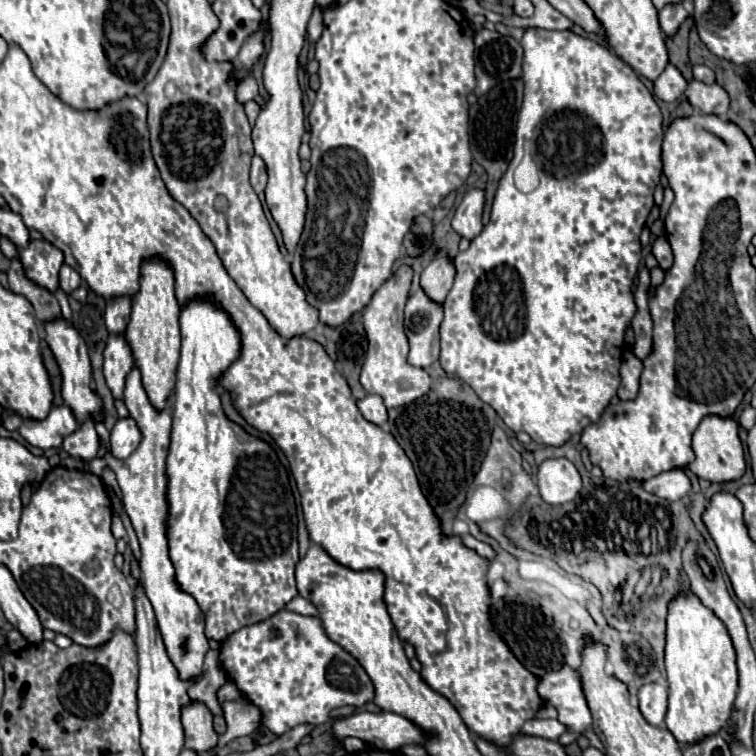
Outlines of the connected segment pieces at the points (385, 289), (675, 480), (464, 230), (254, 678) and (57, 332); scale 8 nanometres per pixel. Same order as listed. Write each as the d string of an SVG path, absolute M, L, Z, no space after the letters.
M408 265L400 267L372 297L368 307L364 309L362 323L368 337L368 353L366 361L362 365L360 383L366 389L366 393L376 393L384 399L384 405L388 409L408 405L414 399L426 395L432 387L430 375L420 369L412 367L408 363L408 339L404 335L404 305L408 299L412 281L412 269Z
M666 471L666 473L660 473L648 481L642 483L646 491L662 497L662 499L668 499L668 501L678 501L682 497L688 495L690 491L690 479L686 477L684 471Z
M470 189L462 203L456 209L452 227L466 239L474 239L482 231L482 209L484 209L484 191Z
M278 611L266 621L242 627L220 647L220 663L234 679L238 689L264 713L264 727L276 735L286 733L288 729L300 723L326 723L330 719L330 711L344 705L362 707L364 703L374 699L374 683L362 669L362 665L346 653L340 645L328 639L318 617L304 617L290 611Z
M64 317L60 319L52 319L48 323L44 323L46 329L46 343L50 345L60 371L62 371L62 397L66 401L66 405L74 411L78 423L82 423L88 417L96 419L96 413L102 413L102 401L100 397L90 389L90 379L92 379L92 369L90 369L90 359L88 359L88 345L84 341L84 337L70 325L70 321L66 321Z

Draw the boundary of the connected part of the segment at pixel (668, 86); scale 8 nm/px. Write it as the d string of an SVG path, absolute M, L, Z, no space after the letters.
M668 63L666 69L664 69L664 73L654 81L656 95L658 95L662 101L668 101L668 103L672 103L672 101L676 101L678 97L682 97L684 91L686 91L686 85L688 85L688 83L686 83L684 75L682 75L672 63Z

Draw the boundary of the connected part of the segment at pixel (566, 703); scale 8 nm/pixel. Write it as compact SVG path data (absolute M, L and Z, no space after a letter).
M564 665L558 671L546 673L540 677L536 691L540 691L540 697L548 705L556 707L558 721L568 727L568 731L558 739L562 747L576 741L576 737L592 723L592 715L582 691L580 673L574 667Z

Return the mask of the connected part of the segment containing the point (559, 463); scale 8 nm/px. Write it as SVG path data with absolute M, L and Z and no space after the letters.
M546 459L538 467L536 485L548 505L564 505L576 499L582 487L578 469L568 459Z

